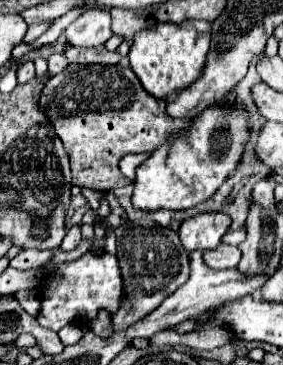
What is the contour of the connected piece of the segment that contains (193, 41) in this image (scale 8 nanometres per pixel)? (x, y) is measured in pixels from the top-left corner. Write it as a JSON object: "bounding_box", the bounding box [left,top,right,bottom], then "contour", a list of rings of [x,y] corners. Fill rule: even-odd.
{"bounding_box":[128,19,210,99],"contour":[[[190,19],[180,25],[160,23],[144,33],[138,33],[132,41],[128,59],[132,71],[140,79],[146,93],[158,99],[166,99],[170,93],[180,93],[188,89],[200,77],[208,49],[210,49],[210,23],[202,19]]]}

